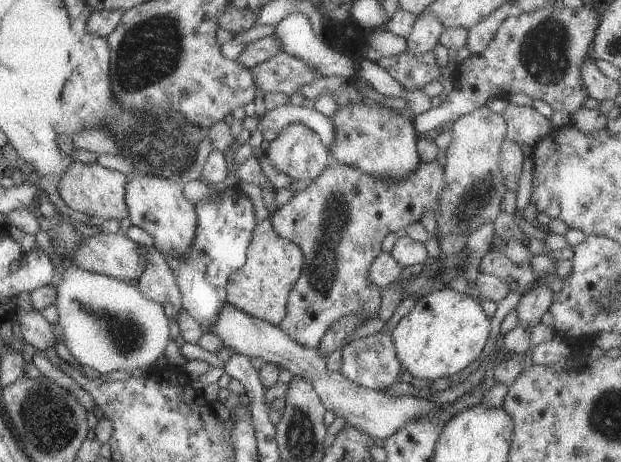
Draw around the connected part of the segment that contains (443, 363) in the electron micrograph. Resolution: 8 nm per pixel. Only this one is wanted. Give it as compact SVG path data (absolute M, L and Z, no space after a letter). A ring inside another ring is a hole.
M446 287L418 299L410 313L400 319L390 334L402 369L416 379L436 381L442 377L456 376L479 359L490 337L491 321L480 302Z

